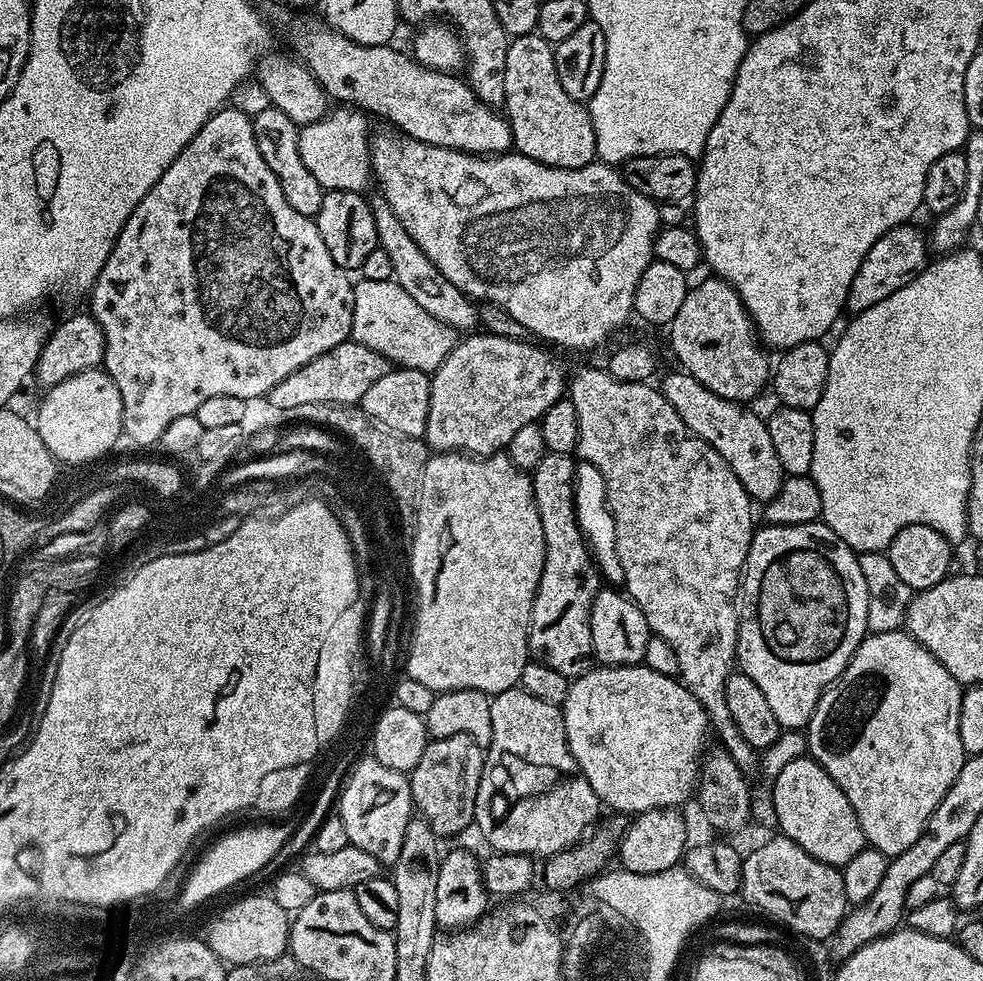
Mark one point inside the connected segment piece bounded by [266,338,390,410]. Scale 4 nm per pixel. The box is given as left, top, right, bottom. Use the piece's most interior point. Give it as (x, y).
(341, 376)

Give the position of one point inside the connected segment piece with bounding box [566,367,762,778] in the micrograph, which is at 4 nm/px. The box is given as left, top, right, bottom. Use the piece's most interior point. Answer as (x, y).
(659, 476)

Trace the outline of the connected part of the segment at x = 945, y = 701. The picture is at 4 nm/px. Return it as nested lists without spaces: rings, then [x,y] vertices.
[[[907,631],[874,633],[865,635],[863,642],[854,650],[846,670],[824,691],[810,718],[806,729],[807,751],[812,759],[822,765],[826,774],[830,774],[830,778],[834,778],[834,782],[838,782],[842,794],[846,794],[846,798],[850,798],[850,806],[854,806],[854,814],[858,814],[858,822],[862,826],[865,841],[886,857],[891,858],[902,854],[902,850],[910,850],[910,846],[914,846],[914,842],[918,842],[918,834],[922,834],[930,814],[934,814],[938,802],[942,802],[942,798],[946,798],[946,790],[950,790],[950,786],[954,786],[954,778],[958,778],[958,770],[962,770],[966,753],[962,746],[962,734],[958,734],[958,718],[962,710],[963,697],[962,685],[952,677],[950,670],[946,670],[946,666],[942,666],[942,662],[938,662],[934,658],[934,654],[930,654],[930,650],[922,647],[913,636],[908,635]]]

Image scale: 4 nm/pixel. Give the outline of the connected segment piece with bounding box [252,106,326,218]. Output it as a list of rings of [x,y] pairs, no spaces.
[[[265,106],[260,113],[252,116],[254,138],[258,142],[258,150],[262,158],[266,158],[266,166],[274,170],[278,182],[282,186],[282,194],[286,194],[286,202],[298,210],[298,214],[315,218],[322,206],[322,198],[326,189],[310,174],[310,169],[302,163],[302,154],[298,154],[298,138],[300,128],[296,121],[286,118],[282,110]]]

